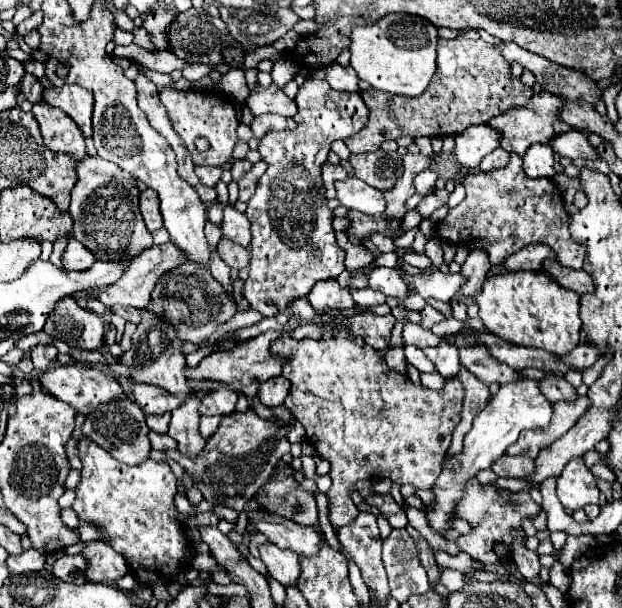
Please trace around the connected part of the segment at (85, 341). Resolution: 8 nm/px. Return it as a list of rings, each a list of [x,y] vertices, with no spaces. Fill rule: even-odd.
[[[72,297],[60,299],[48,315],[44,331],[54,339],[64,339],[80,349],[100,349],[104,341],[102,319],[88,309],[82,309]]]

